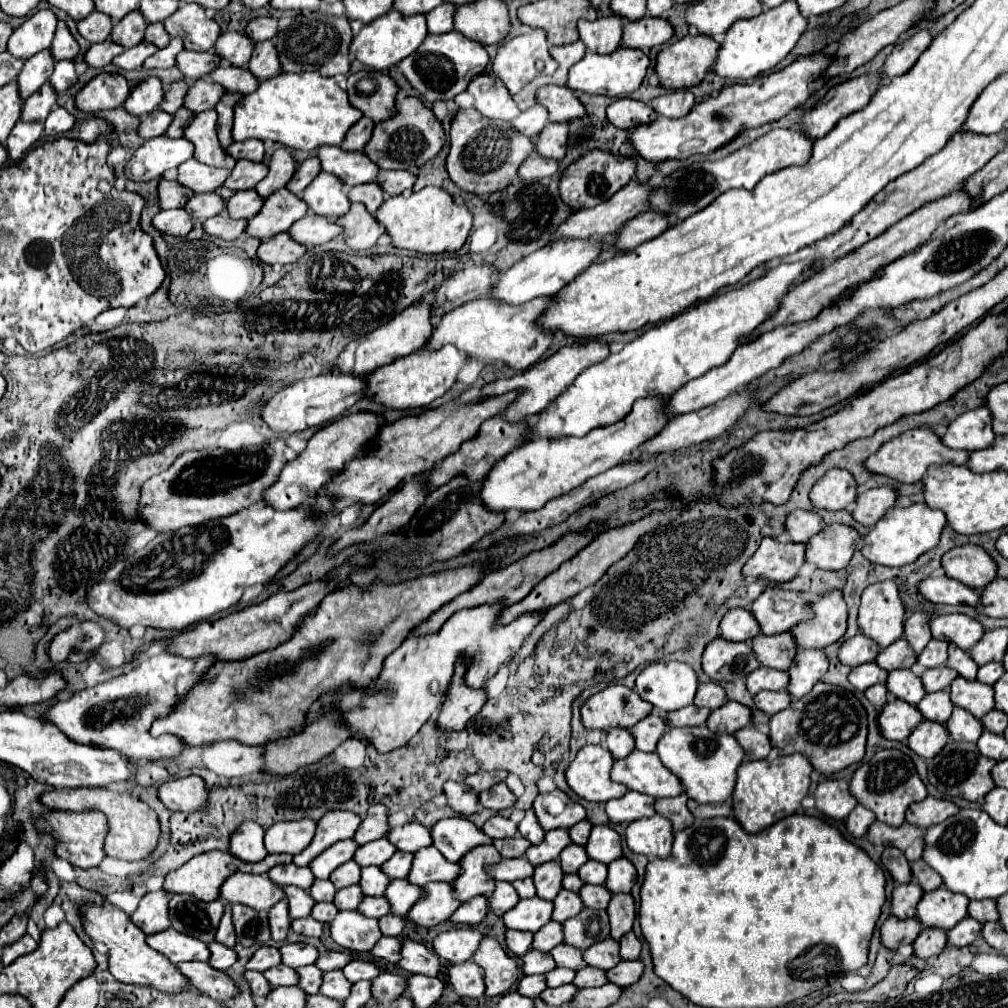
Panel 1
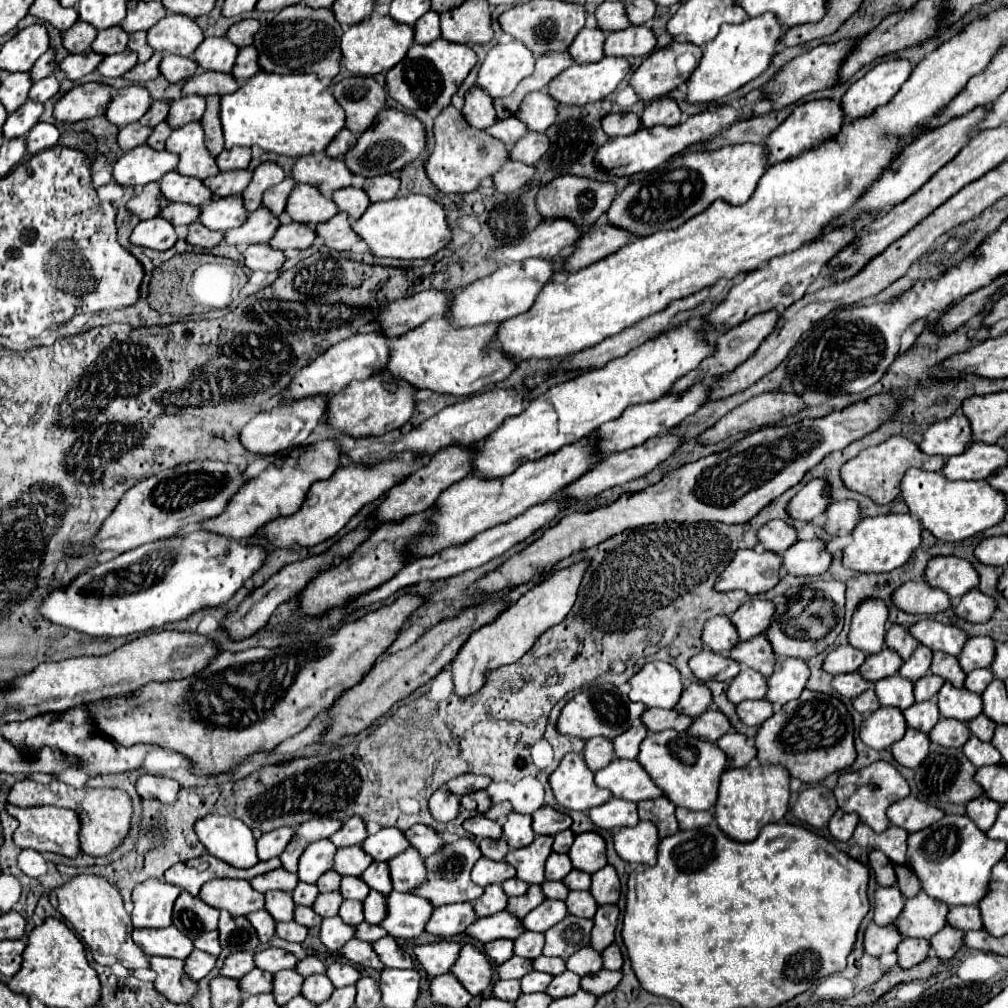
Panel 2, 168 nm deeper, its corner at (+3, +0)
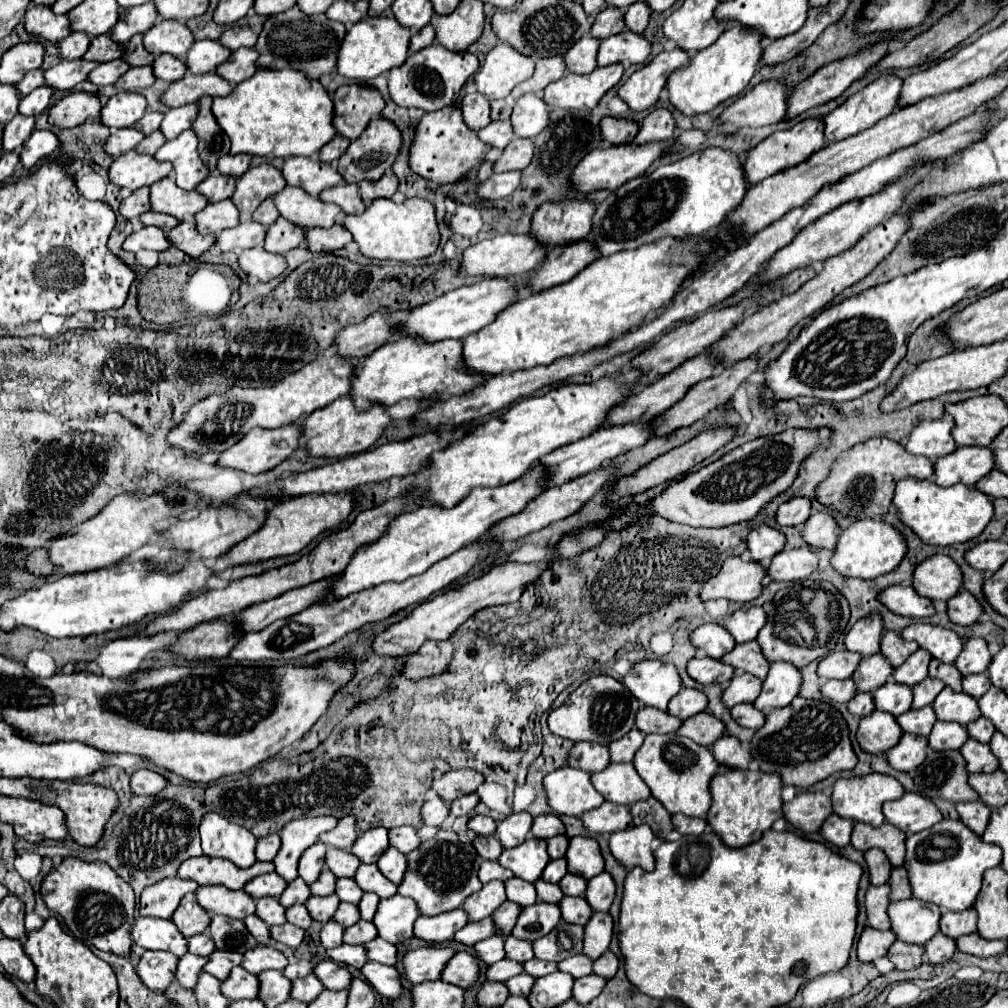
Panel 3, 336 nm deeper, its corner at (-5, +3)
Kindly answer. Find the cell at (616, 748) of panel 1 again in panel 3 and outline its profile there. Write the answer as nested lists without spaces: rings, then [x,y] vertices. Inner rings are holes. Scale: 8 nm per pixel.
[[[577,742],[569,754],[567,764],[585,772],[601,772],[609,764],[609,748],[599,742]]]

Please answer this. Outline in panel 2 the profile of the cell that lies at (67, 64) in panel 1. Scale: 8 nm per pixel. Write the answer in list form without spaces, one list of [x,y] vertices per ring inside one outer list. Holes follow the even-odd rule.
[[[49,75],[49,77],[41,79],[41,81],[37,81],[37,85],[33,85],[29,89],[29,99],[45,103],[47,99],[55,97],[57,91],[59,91],[59,81],[55,79],[55,75]]]

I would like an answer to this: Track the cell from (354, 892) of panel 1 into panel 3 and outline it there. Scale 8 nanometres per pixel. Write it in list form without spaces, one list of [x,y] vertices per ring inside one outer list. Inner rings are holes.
[[[331,894],[331,896],[311,896],[307,900],[307,910],[311,914],[313,920],[319,920],[319,922],[329,922],[333,918],[333,912],[337,912],[339,908],[339,896],[337,894]]]

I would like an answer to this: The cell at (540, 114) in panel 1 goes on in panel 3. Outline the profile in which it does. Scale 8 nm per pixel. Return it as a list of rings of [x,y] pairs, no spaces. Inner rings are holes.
[[[497,120],[497,122],[491,122],[487,128],[481,128],[477,132],[477,136],[485,144],[491,144],[495,148],[505,148],[513,140],[515,134],[513,134],[511,120]]]

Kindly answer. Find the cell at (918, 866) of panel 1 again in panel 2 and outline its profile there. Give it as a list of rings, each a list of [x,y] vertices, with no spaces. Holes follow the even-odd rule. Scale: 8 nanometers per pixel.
[[[895,865],[895,875],[897,875],[897,887],[903,897],[913,897],[921,891],[921,883],[917,883],[917,877],[909,871],[909,867]]]

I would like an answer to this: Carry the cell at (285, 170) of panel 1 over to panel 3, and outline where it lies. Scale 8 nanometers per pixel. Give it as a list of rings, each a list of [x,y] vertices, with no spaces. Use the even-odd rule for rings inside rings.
[[[261,164],[257,168],[249,168],[249,172],[245,172],[237,180],[237,190],[231,196],[231,200],[239,208],[241,220],[251,220],[257,206],[265,198],[281,192],[283,188],[285,178],[281,176],[281,170],[271,164]]]

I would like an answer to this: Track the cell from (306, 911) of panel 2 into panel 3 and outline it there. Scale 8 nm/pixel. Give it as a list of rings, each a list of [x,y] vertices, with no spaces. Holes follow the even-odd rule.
[[[297,904],[297,906],[293,906],[293,908],[287,910],[287,922],[295,924],[295,926],[299,926],[303,930],[307,930],[313,920],[309,916],[309,910],[305,910],[305,904]]]

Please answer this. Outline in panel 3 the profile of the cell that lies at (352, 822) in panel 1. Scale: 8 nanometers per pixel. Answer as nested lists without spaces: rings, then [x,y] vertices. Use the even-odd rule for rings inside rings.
[[[317,816],[317,818],[299,818],[283,826],[281,830],[281,850],[275,856],[275,872],[285,880],[295,880],[299,876],[297,864],[301,854],[319,840],[321,832],[337,826],[335,816]]]

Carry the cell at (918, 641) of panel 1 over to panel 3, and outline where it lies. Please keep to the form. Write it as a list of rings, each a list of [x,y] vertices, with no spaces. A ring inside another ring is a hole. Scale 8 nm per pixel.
[[[885,632],[883,640],[881,640],[881,654],[897,668],[901,666],[913,652],[919,650],[919,644],[913,644],[913,642],[907,642],[901,638],[899,632]]]

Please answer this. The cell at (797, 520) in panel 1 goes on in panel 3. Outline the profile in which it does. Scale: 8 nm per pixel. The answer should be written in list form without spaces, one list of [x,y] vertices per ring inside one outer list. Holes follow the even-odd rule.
[[[761,524],[749,532],[747,538],[747,548],[751,554],[751,560],[759,564],[769,564],[777,552],[783,550],[787,538],[783,532],[779,532],[773,526]]]

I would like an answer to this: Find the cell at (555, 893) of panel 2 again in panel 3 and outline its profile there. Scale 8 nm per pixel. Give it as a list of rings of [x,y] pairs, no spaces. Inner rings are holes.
[[[537,880],[535,882],[535,888],[537,888],[537,894],[545,900],[545,902],[551,902],[551,904],[559,904],[561,898],[565,896],[559,888],[559,884],[549,884],[545,880]]]

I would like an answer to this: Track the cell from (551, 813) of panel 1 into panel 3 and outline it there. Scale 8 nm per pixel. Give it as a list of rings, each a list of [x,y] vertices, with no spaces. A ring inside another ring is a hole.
[[[541,814],[541,816],[535,818],[533,828],[531,828],[531,834],[535,838],[549,840],[549,838],[553,838],[557,834],[565,834],[565,824],[555,814]]]

